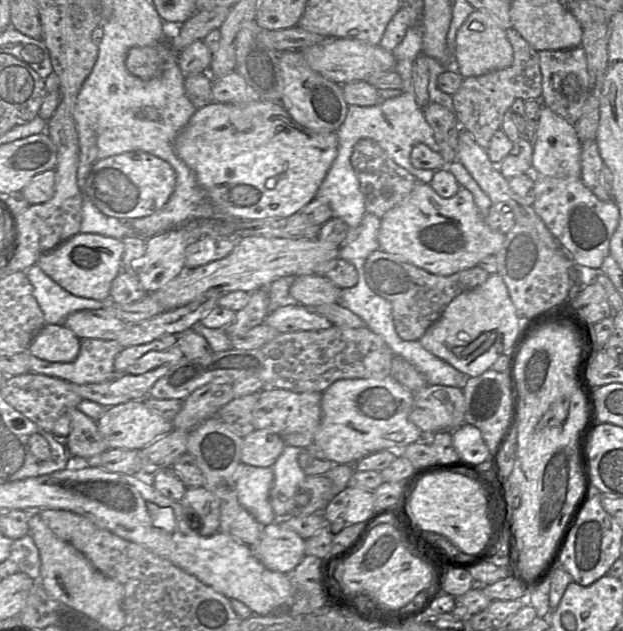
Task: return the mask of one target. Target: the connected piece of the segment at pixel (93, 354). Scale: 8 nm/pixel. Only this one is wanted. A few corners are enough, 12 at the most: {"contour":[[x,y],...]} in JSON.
{"contour":[[80,339],[71,363],[30,354],[31,372],[83,385],[115,371],[115,340]]}

